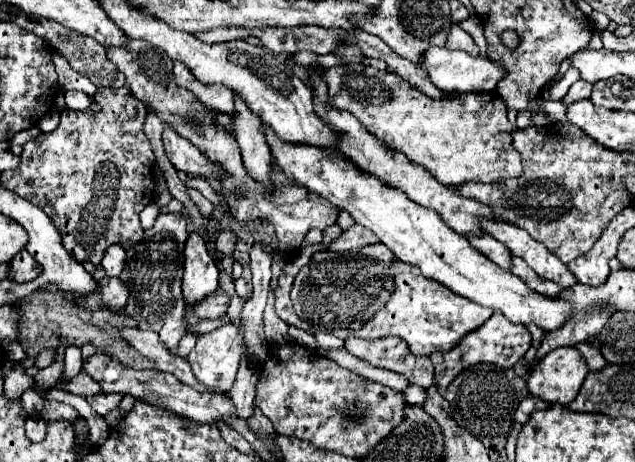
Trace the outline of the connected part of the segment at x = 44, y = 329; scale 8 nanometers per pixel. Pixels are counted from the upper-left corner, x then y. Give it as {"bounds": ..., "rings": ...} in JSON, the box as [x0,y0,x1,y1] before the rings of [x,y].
{"bounds":[16,291,158,371],"rings":[[[34,291],[26,297],[28,303],[16,303],[20,307],[20,341],[24,353],[28,357],[37,357],[38,353],[46,347],[58,347],[62,343],[82,347],[84,343],[92,343],[98,353],[104,353],[116,361],[120,361],[124,367],[132,369],[144,369],[144,371],[158,371],[152,361],[142,357],[128,341],[122,339],[120,329],[123,327],[137,327],[136,321],[131,317],[118,317],[116,313],[106,311],[90,311],[80,309],[72,305],[70,301],[62,299],[58,293],[50,291]]]}

